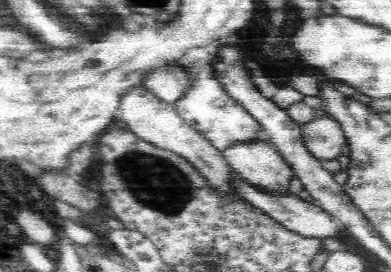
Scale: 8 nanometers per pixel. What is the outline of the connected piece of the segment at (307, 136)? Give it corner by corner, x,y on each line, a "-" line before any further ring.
329,115
313,118
301,125
307,150
321,160
338,158
346,145
345,133
340,121

